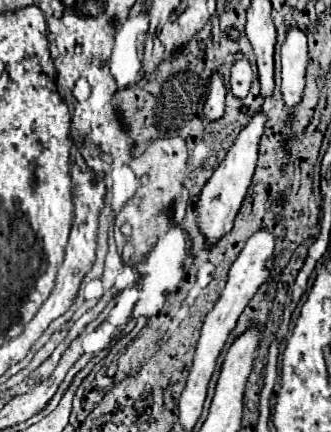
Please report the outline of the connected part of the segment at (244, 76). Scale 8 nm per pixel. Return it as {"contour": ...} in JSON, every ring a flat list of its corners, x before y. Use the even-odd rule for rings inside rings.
{"contour":[[237,60,231,68,231,92,237,98,245,98,249,94,253,80,253,70,247,60]]}

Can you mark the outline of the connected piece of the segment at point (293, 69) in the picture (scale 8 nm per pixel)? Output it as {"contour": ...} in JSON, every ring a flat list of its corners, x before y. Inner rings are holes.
{"contour":[[289,28,281,46,281,94,287,106,295,106,301,100,305,86,307,66,307,36,301,28]]}

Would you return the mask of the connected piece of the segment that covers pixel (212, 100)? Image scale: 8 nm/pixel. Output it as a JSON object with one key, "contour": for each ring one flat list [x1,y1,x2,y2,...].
{"contour":[[213,72,211,80,209,80,209,96,205,100,205,118,207,120,217,120,223,116,225,110,225,82,223,82,223,74,221,72]]}

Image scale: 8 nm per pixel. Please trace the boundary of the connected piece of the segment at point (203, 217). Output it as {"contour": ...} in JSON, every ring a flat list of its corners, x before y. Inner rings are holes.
{"contour":[[263,110,253,114,251,122,239,132,235,144,229,148,225,160,219,164,219,168,213,172,213,176,203,186,203,192,197,200,197,210,199,210,199,228,209,240,209,244,215,244,223,234,227,234,233,228,233,220,241,208,241,202,247,196,247,190,251,186,255,168,257,168,259,142,265,130,265,122,267,122,267,114]]}

